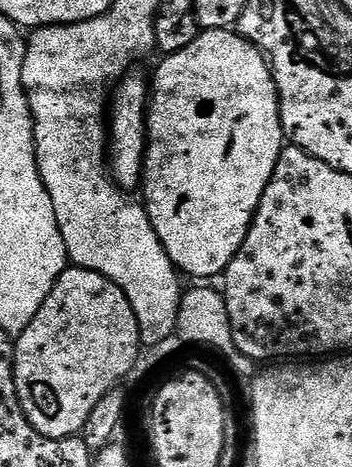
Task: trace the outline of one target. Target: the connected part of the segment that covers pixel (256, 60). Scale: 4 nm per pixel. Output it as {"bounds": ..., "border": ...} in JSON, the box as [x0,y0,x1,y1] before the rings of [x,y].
{"bounds":[143,29,287,278],"border":[[[207,29],[198,32],[195,43],[183,47],[183,51],[168,54],[164,60],[165,62],[158,67],[157,74],[151,77],[143,174],[143,190],[145,189],[143,204],[155,227],[155,235],[159,235],[171,263],[176,265],[186,278],[220,278],[224,274],[225,268],[231,263],[231,259],[235,259],[239,247],[243,247],[243,239],[247,235],[250,223],[253,222],[253,216],[257,214],[257,208],[263,199],[263,191],[275,171],[282,149],[287,144],[285,132],[281,126],[281,100],[277,97],[277,84],[265,54],[233,29]]]}

